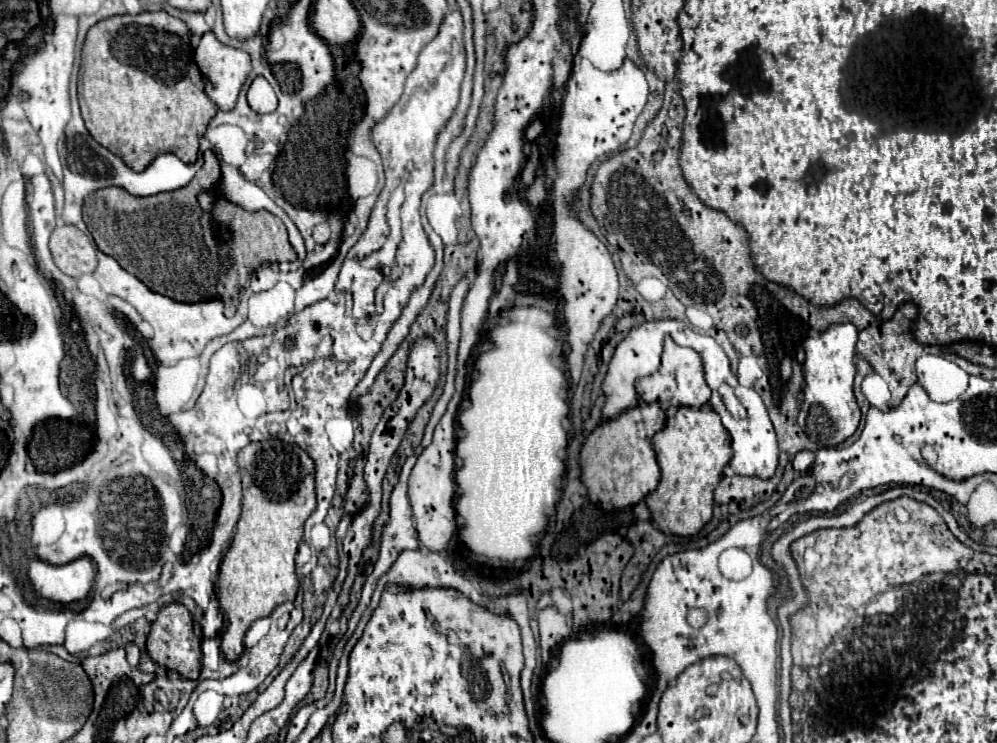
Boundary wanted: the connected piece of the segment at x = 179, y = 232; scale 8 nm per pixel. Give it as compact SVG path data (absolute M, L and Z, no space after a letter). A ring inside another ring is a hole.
M204 151L204 165L196 173L196 177L174 191L158 193L152 197L134 197L126 189L120 187L106 187L100 189L92 195L86 197L84 201L84 221L96 241L96 245L110 257L114 257L126 271L136 275L140 281L144 281L150 289L168 295L176 301L184 303L196 303L202 299L210 297L220 297L226 301L226 315L236 313L240 289L242 289L242 267L248 269L248 261L270 261L270 263L280 263L280 261L296 261L296 253L288 241L286 227L280 219L276 219L268 211L256 211L248 213L242 207L230 203L230 201L216 201L216 207L212 213L206 213L200 209L196 195L202 189L212 189L220 179L220 165L218 159L212 151ZM212 217L226 225L232 231L232 237L218 239L216 227L212 225Z

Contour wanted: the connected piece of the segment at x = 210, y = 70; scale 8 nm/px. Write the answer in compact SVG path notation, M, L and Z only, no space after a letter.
M204 33L200 45L196 47L196 63L198 63L200 71L202 71L202 75L208 79L204 91L210 97L210 101L216 103L216 107L222 109L222 111L234 109L236 99L240 95L240 89L242 89L248 73L252 71L250 55L246 51L242 51L242 49L234 49L234 47L228 47L228 45L220 43L214 37L214 33Z

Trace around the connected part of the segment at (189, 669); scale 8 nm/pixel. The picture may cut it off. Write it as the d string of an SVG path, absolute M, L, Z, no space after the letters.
M172 603L172 605L166 605L158 611L158 617L152 623L152 631L146 641L146 649L158 665L178 671L184 679L194 679L194 681L198 679L200 667L202 667L200 639L194 635L192 615L188 613L188 609L182 603Z

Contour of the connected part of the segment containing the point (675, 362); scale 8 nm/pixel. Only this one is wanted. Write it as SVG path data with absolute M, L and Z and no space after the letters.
M666 337L664 341L666 353L662 357L662 371L648 375L644 379L636 381L636 391L642 401L654 403L660 401L664 391L668 389L668 407L702 407L710 399L710 387L704 379L704 365L700 361L700 355L694 349L680 347L674 343L672 337Z

